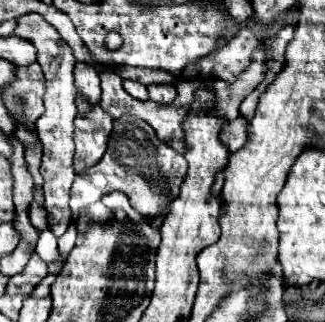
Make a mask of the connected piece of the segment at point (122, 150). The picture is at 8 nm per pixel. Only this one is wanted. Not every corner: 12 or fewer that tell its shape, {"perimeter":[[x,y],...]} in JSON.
{"perimeter":[[133,115],[113,121],[103,159],[75,177],[71,225],[101,195],[123,191],[157,217],[179,195],[187,161]]}

